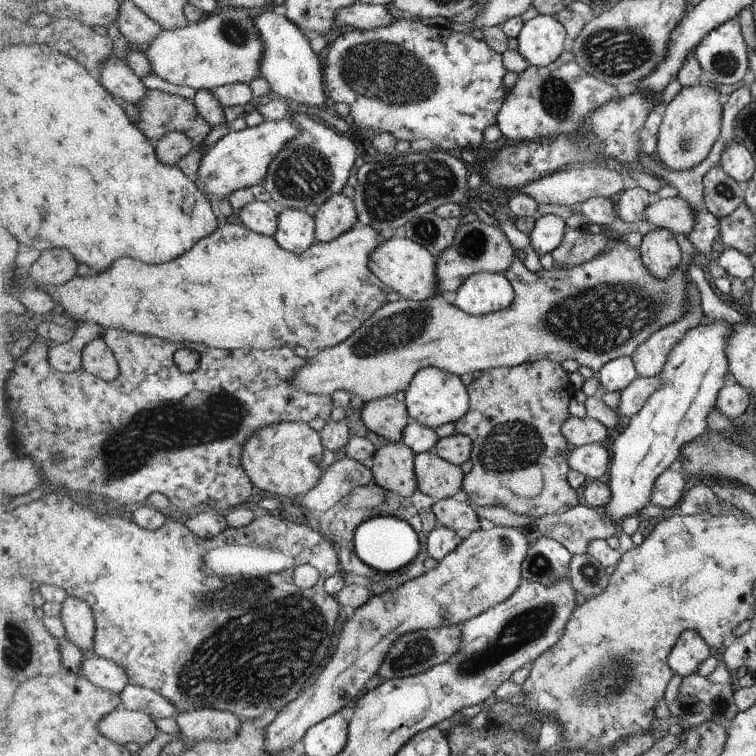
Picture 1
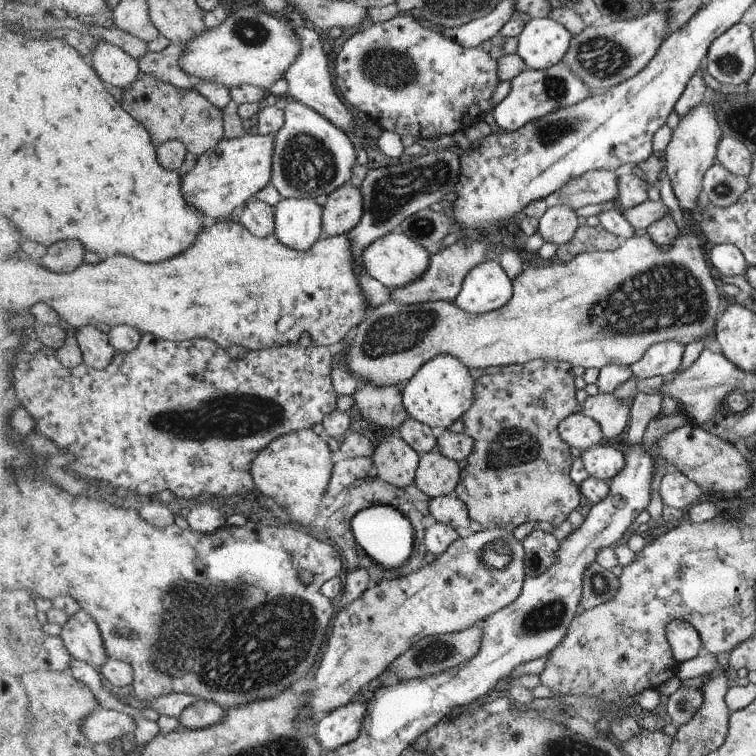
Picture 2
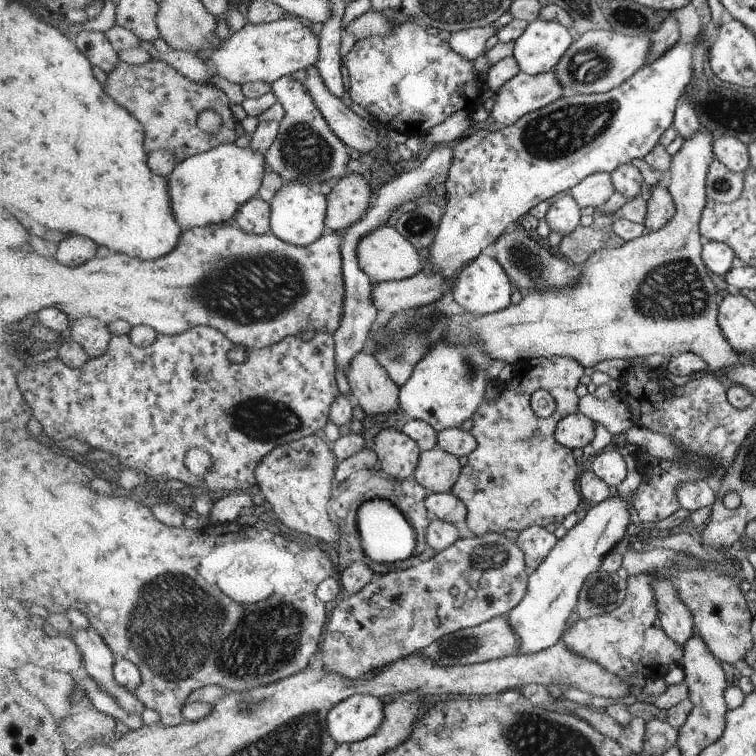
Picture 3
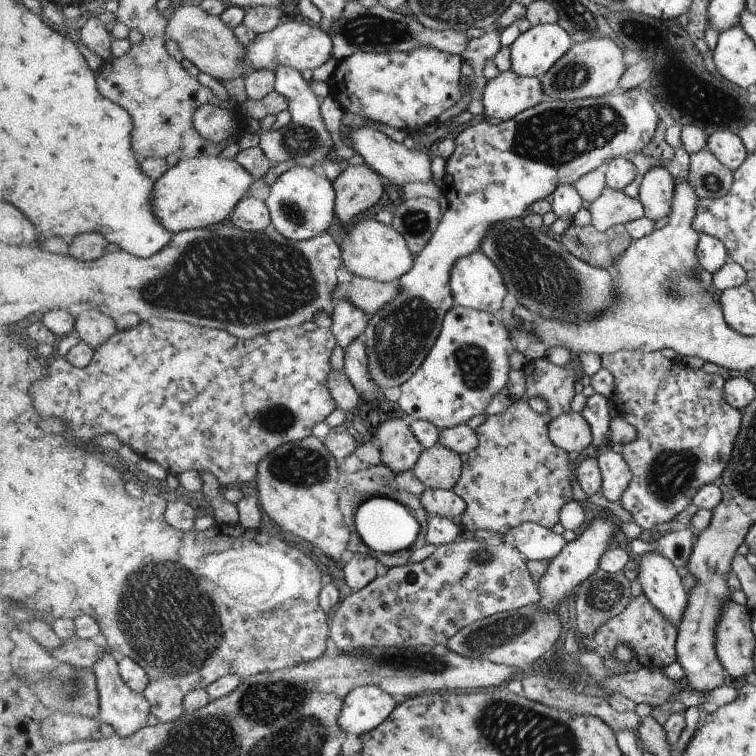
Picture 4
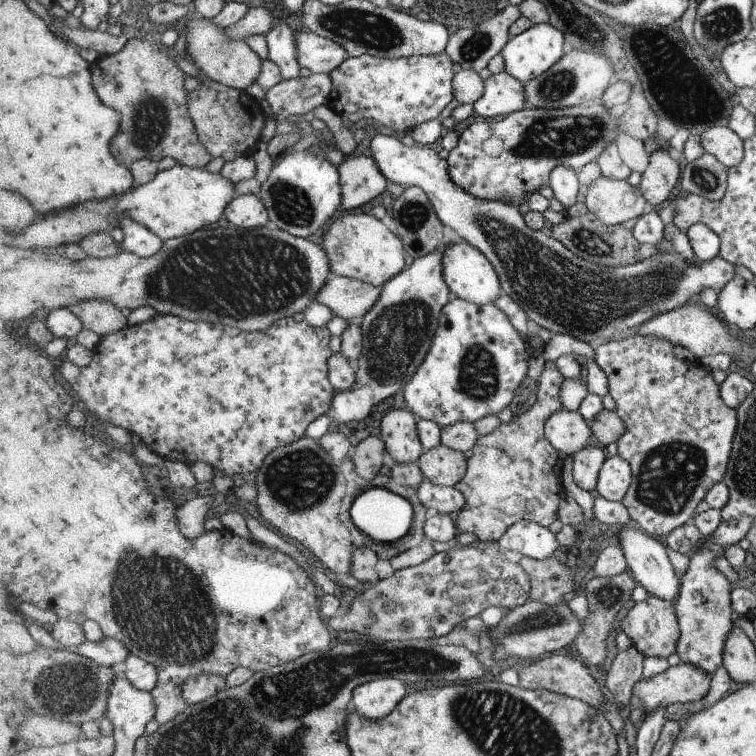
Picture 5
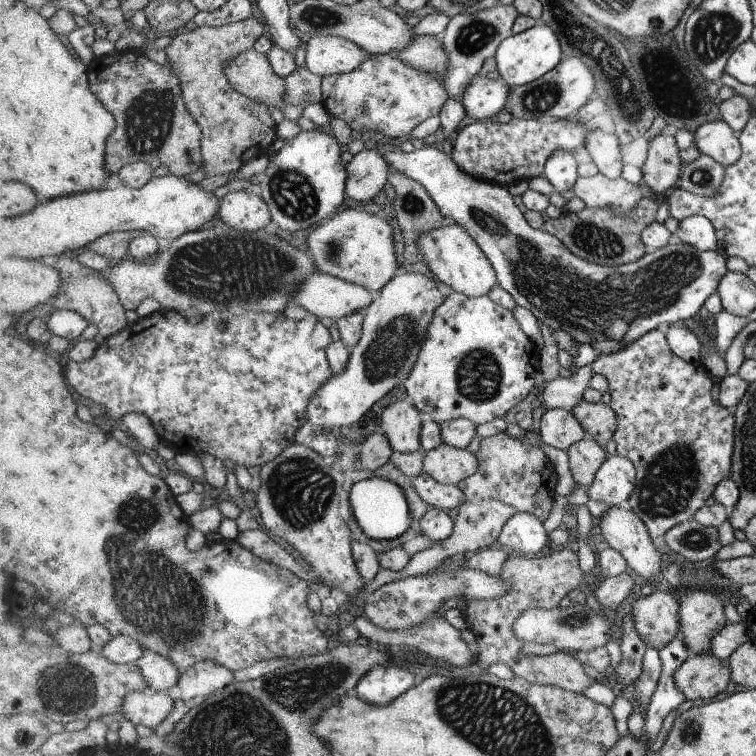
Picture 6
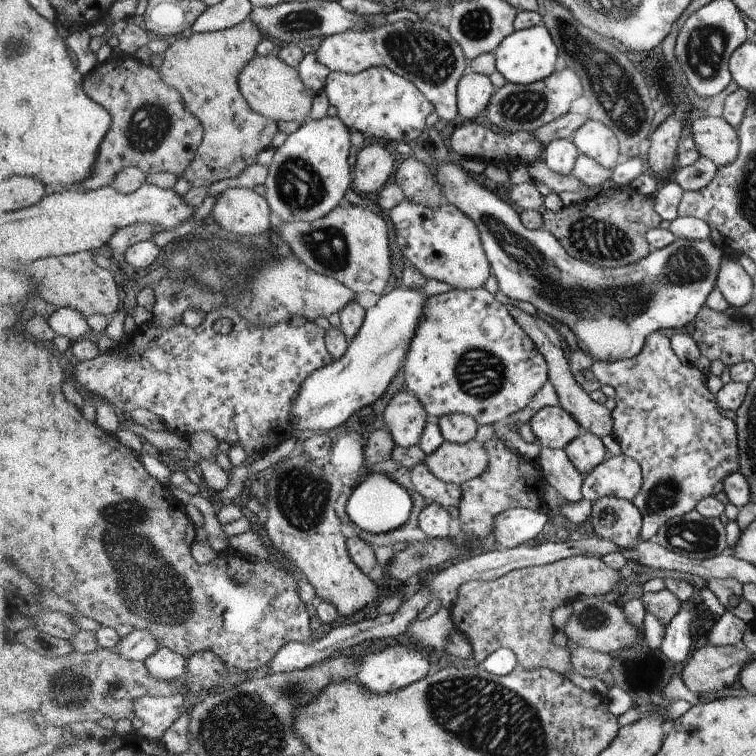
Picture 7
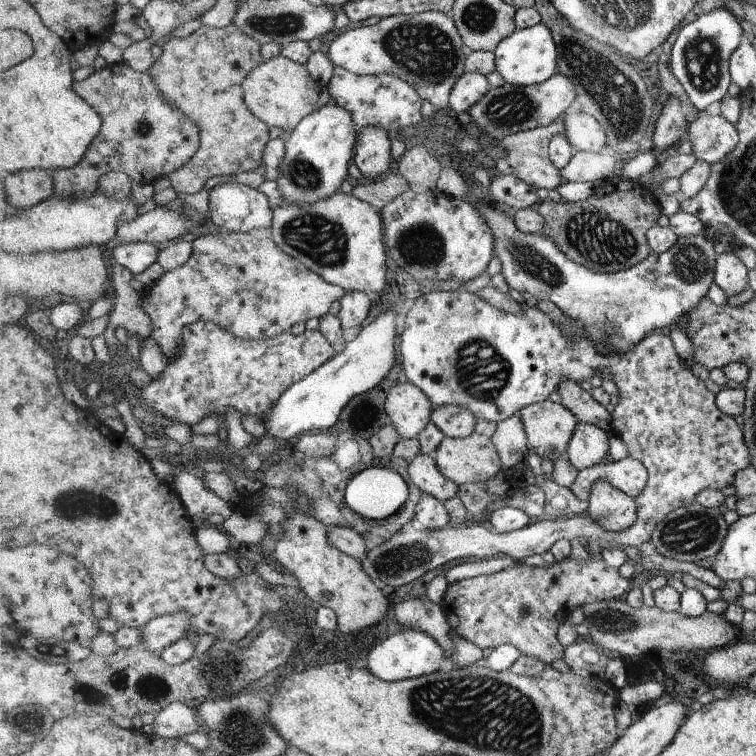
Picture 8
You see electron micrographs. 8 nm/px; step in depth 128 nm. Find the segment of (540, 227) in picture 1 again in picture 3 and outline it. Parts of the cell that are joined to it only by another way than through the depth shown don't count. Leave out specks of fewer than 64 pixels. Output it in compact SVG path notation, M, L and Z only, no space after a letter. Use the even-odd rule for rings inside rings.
M563 194L554 200L545 214L545 220L552 231L562 236L570 234L580 226L580 210L578 203L570 195Z

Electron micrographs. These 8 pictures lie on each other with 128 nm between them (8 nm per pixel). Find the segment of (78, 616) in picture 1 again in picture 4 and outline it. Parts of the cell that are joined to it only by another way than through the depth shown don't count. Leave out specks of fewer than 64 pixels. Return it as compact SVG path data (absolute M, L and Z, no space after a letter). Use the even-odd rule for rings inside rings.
M113 652L107 654L95 666L97 677L99 678L99 689L101 690L100 718L103 722L111 724L116 730L116 734L122 738L132 738L137 732L148 726L148 716L153 714L153 706L145 693L135 691L121 673L120 657Z

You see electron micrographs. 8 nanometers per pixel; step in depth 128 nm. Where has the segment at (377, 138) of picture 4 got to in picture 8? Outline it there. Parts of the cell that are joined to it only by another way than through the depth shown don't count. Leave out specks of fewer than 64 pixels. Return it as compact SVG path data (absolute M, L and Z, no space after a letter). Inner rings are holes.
M485 203L482 205L479 210L493 230L495 256L498 255L501 260L503 266L501 273L509 287L519 292L531 292L536 299L549 298L564 315L585 327L587 337L598 346L604 345L610 353L627 354L630 349L636 348L644 340L644 335L648 336L655 328L676 324L680 316L686 316L702 302L702 298L707 295L712 284L712 278L715 278L716 252L712 240L708 240L708 233L679 237L666 252L662 254L652 252L645 261L632 268L615 273L598 273L592 272L585 266L578 266L573 260L566 258L549 236L546 238L544 234L524 234L516 229L512 220L508 220L492 205Z

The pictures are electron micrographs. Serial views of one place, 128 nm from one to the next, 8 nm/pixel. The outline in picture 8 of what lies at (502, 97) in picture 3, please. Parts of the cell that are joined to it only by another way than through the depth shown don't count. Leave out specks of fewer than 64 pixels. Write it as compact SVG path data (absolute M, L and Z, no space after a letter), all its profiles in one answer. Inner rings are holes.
M465 71L452 89L449 106L457 113L468 112L472 105L478 104L481 98L489 92L490 87L486 75Z

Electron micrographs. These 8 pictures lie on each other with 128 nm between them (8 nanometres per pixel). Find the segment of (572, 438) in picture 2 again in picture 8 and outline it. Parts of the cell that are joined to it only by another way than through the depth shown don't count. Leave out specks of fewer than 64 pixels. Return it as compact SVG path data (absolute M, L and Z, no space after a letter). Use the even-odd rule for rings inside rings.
M546 399L520 409L518 416L526 431L530 453L551 461L566 457L569 442L576 432L574 428L577 428L569 407Z

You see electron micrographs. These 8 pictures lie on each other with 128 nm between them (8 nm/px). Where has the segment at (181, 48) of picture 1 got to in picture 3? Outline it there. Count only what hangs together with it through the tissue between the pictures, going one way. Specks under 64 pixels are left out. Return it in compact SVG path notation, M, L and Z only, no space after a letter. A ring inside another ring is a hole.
M279 18L259 25L246 23L225 44L213 53L210 62L217 66L216 72L232 82L267 82L271 85L280 78L297 70L306 70L316 64L320 57L320 38L312 29L304 26L298 18Z

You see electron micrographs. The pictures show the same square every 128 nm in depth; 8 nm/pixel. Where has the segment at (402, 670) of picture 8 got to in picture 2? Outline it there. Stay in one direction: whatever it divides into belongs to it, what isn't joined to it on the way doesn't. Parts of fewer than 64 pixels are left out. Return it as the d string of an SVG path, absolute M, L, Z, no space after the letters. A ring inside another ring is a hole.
M356 700L326 714L315 728L316 737L324 748L324 752L356 740L366 713L367 703Z

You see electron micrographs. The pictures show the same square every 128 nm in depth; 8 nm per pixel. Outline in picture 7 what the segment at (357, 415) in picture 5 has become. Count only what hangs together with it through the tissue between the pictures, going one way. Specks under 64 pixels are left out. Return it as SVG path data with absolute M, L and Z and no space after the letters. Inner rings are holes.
M404 286L384 294L374 307L365 310L362 326L348 343L344 356L333 359L329 365L310 374L302 384L290 412L294 431L332 433L332 430L340 428L340 424L345 424L356 410L376 402L398 374L402 360L409 352L426 300L422 290Z

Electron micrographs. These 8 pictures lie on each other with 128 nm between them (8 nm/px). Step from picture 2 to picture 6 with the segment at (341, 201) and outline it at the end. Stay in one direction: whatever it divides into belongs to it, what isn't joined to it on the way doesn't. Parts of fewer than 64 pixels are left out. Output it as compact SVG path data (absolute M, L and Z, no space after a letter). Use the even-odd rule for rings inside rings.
M362 149L346 166L345 196L350 200L374 201L374 196L386 186L388 162L376 149Z

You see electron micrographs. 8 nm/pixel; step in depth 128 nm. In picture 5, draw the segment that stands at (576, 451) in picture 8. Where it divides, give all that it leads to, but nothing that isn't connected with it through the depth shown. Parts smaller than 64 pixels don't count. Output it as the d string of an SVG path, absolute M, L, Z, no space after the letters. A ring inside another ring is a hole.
M586 446L573 454L573 480L576 486L592 492L596 488L601 464L607 459L602 448Z

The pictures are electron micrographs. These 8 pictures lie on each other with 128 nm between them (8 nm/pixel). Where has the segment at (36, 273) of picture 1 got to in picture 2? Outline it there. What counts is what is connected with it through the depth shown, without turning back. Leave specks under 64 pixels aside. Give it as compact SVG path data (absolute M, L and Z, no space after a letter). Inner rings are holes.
M66 240L58 242L50 248L48 256L42 264L57 273L73 273L84 264L86 260L86 246L80 240Z

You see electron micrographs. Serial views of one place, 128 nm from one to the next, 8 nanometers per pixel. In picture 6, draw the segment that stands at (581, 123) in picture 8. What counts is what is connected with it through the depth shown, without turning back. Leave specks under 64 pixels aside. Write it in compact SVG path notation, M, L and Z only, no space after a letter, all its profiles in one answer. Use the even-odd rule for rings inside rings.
M594 128L589 132L588 141L585 142L598 170L608 178L615 179L621 176L623 169L622 155L618 147L620 137L603 128Z

